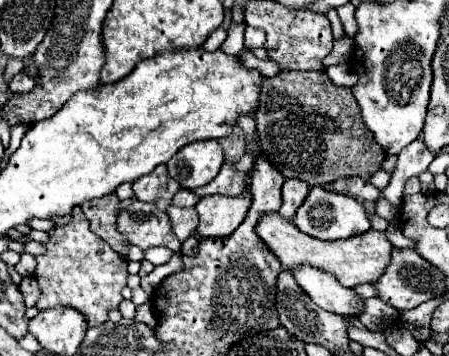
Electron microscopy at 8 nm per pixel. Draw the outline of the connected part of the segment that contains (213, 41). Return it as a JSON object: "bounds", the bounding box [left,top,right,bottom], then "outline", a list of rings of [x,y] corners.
{"bounds":[201,26,227,52],"outline":[[[219,26],[219,28],[217,28],[217,30],[215,30],[207,40],[205,40],[205,44],[203,44],[201,48],[203,48],[203,50],[207,50],[207,52],[219,50],[219,46],[223,44],[223,40],[225,40],[225,38],[227,38],[227,30]]]}

